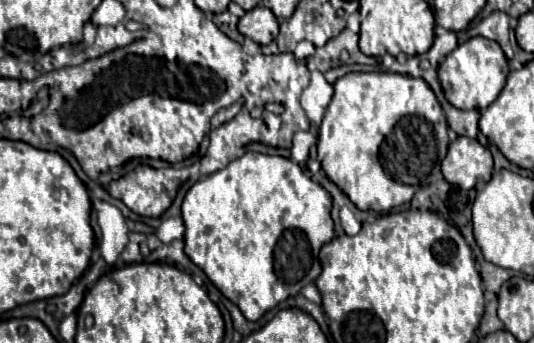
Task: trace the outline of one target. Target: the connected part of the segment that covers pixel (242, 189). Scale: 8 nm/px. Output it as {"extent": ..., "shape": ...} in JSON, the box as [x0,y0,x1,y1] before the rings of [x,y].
{"extent":[182,151,334,321],"shape":[[[248,151],[224,169],[194,183],[186,193],[182,203],[182,219],[186,227],[184,251],[198,267],[204,269],[222,295],[238,305],[248,321],[256,321],[280,301],[290,295],[298,295],[302,287],[320,275],[322,267],[318,251],[334,237],[330,209],[330,193],[320,183],[314,183],[308,175],[304,175],[300,165],[284,157]]]}

